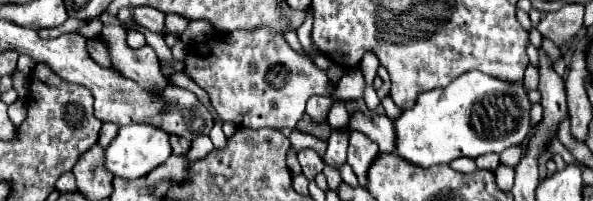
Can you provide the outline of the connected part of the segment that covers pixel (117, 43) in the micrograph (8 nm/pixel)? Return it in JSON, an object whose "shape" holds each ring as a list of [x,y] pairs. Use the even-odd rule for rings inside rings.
{"shape":[[[121,22],[103,26],[101,40],[107,46],[107,52],[113,60],[113,66],[127,78],[139,82],[147,90],[161,90],[165,88],[167,80],[161,74],[159,58],[151,46],[143,48],[129,48],[127,42],[127,28],[123,28]]]}

